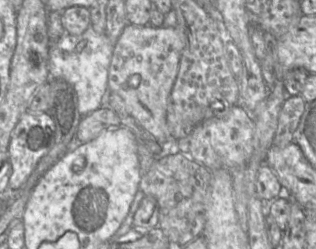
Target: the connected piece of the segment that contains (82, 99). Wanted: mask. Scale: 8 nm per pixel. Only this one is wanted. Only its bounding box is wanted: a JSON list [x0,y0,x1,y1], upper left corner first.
[48,26,114,117]

